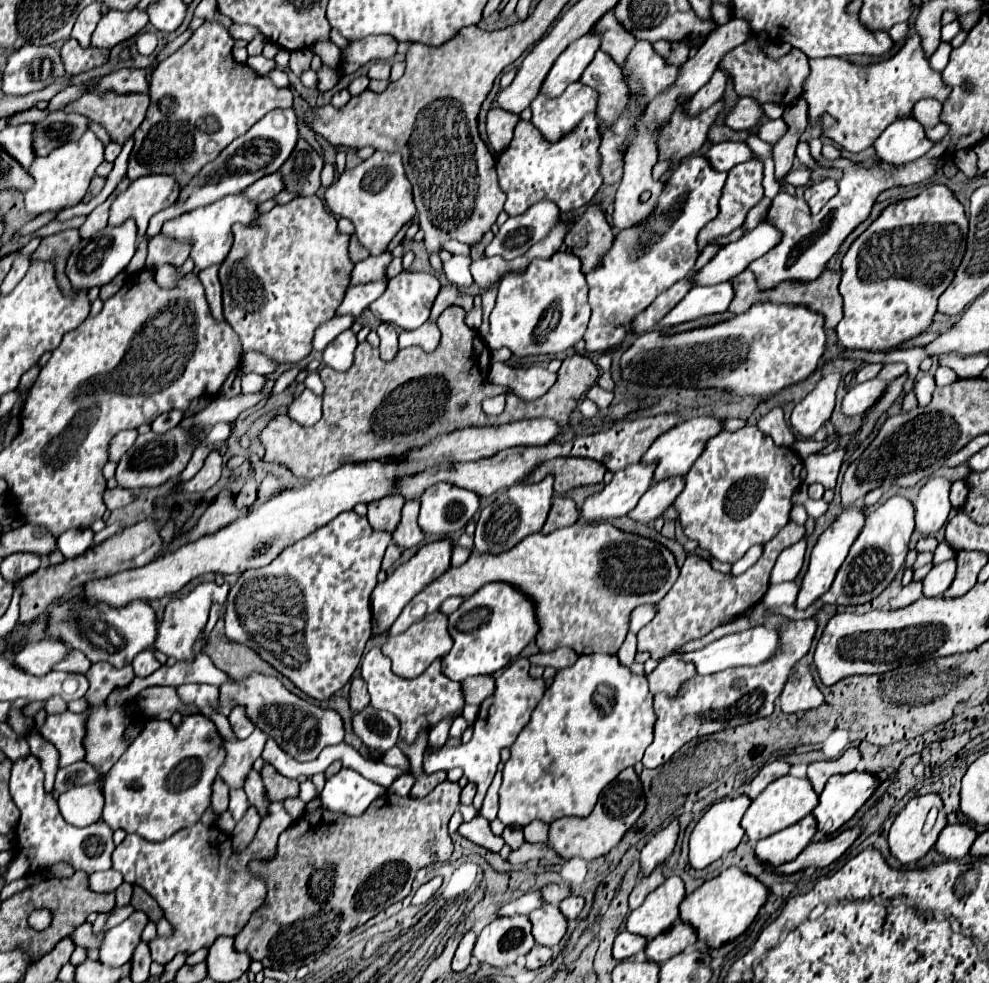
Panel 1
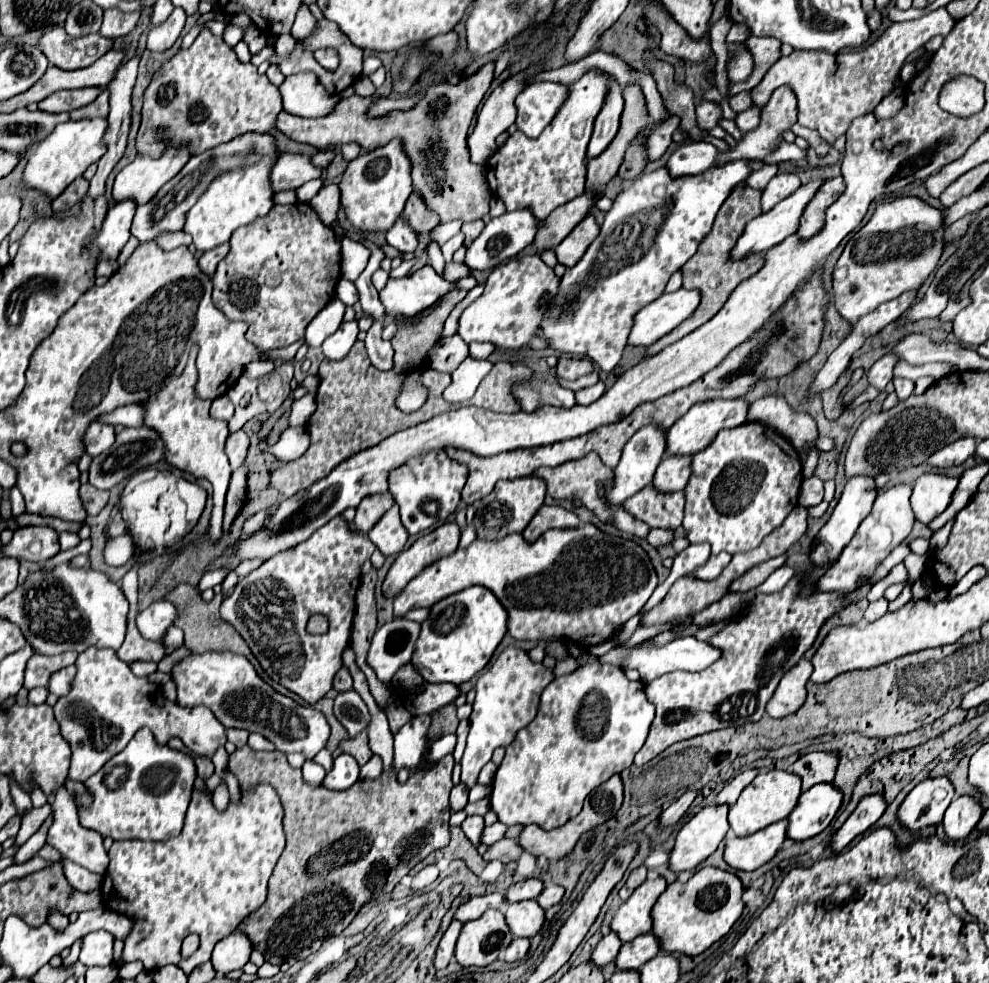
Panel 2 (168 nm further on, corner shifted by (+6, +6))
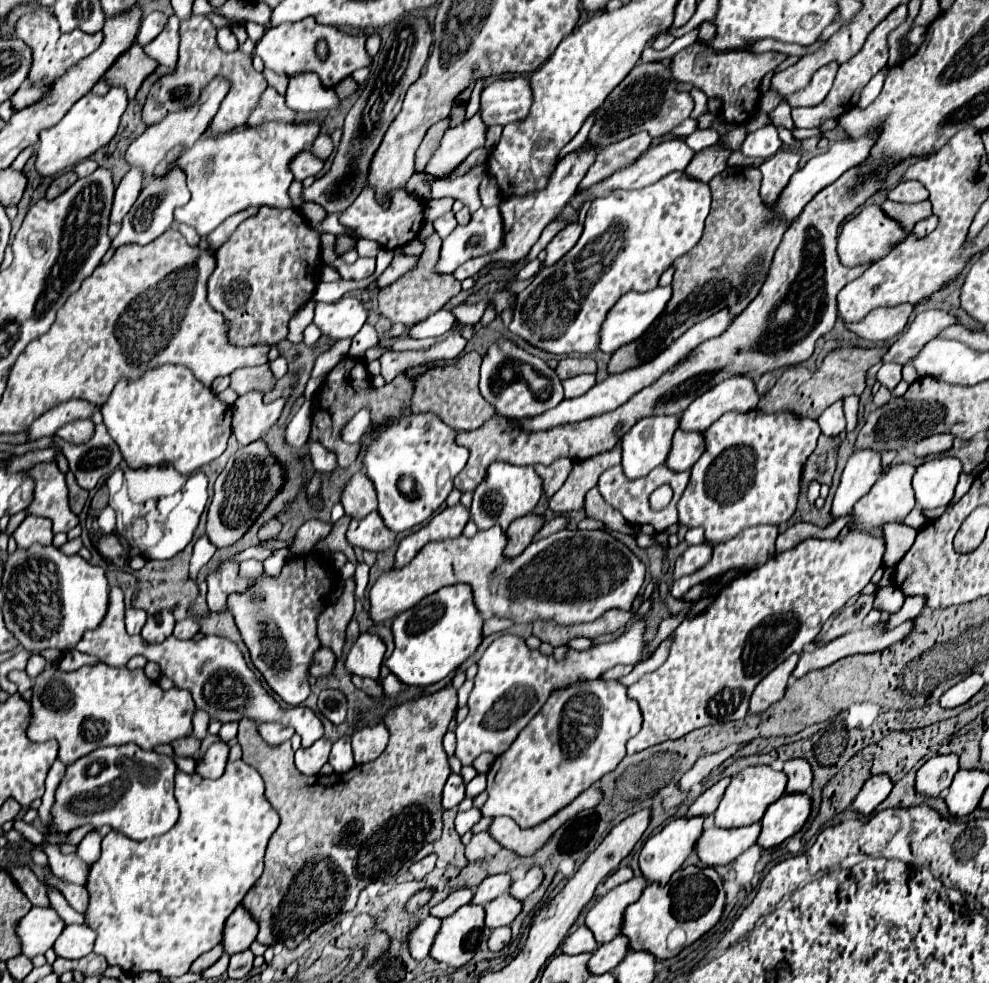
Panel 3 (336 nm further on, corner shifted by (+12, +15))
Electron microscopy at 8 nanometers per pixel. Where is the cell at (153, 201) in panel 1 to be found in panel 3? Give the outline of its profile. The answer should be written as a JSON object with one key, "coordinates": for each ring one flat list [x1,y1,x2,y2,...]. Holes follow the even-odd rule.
{"coordinates":[[216,76,208,86,204,86,204,90,200,92,200,98,196,100,196,104,180,110,180,112,174,112,174,114,168,114,164,120,160,120,158,124,152,124,146,128,146,132,142,136,138,136,128,152,126,152,126,160,132,164,132,166,140,166,144,170,144,176,150,180,152,178,152,172,154,168,158,166,158,162,178,144,184,144,186,148,190,148,208,128,208,124,212,122,212,116,216,116,218,108,220,108,220,102,224,100,224,96,228,94,228,80,224,76]]}

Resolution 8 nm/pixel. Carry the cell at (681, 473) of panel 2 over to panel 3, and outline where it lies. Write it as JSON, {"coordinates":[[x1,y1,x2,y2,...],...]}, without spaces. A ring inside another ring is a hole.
{"coordinates":[[678,430,672,440,672,450,668,454,666,466,670,470,682,472,690,470,704,452,704,434,702,432,684,432]]}

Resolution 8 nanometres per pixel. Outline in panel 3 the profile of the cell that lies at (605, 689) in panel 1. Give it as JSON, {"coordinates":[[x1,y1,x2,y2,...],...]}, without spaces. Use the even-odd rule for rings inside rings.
{"coordinates":[[592,680,572,684,570,688,556,690,546,700,542,710,530,720,530,724,518,734,512,746,500,754,488,770,488,800,480,808,482,816,496,818,508,816,520,828,532,828,558,810,568,806,580,792,588,790,594,782,598,782,604,774,616,768,616,764,626,756,626,742,640,732,642,712,634,700,628,698,626,686,616,680]]}

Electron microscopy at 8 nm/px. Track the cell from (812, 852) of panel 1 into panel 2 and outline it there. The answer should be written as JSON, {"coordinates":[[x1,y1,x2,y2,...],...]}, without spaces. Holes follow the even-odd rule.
{"coordinates":[[868,795,864,797,856,811,844,821,844,825,830,837,830,849,834,853,840,853,854,837,862,835,870,825,874,825,886,809,886,803,880,795]]}

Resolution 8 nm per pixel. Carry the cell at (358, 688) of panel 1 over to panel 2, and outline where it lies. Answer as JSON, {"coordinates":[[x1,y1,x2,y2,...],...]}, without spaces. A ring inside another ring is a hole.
{"coordinates":[[342,667,338,671,338,675,334,677,334,689,336,691,350,691,352,689,352,677,350,677,348,667]]}

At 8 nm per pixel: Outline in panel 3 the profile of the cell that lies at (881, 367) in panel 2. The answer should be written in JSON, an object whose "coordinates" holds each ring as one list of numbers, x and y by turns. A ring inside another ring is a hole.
{"coordinates":[[944,310,920,312,914,318,914,322,910,324,910,328,904,330,902,336,890,346,890,350,884,354,882,362,894,362,900,366,908,364,908,360,912,360,912,356,916,356,916,352,920,352,920,348,924,348,924,344,934,340,944,328,948,328,956,322,958,322,958,318]]}

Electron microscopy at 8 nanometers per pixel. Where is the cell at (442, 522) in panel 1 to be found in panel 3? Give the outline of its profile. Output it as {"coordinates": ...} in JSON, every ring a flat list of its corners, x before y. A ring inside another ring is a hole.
{"coordinates":[[408,414,388,420,378,436,364,446,362,464,378,494,378,514,394,532,410,530,430,518,454,488,456,474,466,466,468,450,456,444,456,432,436,414]]}

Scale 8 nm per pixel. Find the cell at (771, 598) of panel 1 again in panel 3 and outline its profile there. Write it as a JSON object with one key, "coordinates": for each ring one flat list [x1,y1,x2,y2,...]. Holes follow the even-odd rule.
{"coordinates":[[894,464,890,466,888,472,882,474,882,478,872,486,872,490,860,498,854,504,854,530,870,530,870,528,880,528,884,522,902,522,908,516,908,510,914,508,916,498,912,490,912,474,914,474,912,464]]}

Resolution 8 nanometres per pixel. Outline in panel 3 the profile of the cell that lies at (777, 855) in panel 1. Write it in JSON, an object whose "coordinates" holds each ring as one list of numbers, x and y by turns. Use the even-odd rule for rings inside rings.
{"coordinates":[[714,816,706,818,700,840,696,840,696,854,700,862,706,866,730,864,744,850,748,850,760,834,760,824,752,824,748,828,732,828,722,830,714,824]]}

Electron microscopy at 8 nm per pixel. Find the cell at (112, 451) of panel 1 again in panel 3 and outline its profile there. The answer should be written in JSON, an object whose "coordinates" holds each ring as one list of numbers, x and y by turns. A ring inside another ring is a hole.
{"coordinates":[[82,418,82,420,74,420,74,422,68,422,64,424,62,428,56,430,56,436,68,440,68,442,74,442,74,444,80,444,80,442,86,442,90,436,92,436,94,428,92,428,92,420,88,418]]}

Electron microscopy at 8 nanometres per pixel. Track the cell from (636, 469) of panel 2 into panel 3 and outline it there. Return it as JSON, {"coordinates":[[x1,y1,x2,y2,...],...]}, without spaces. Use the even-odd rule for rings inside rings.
{"coordinates":[[650,416,650,418,642,418,638,420,630,432,624,434,622,438,622,466,624,466,624,474,630,480,642,478,648,472,652,472,656,466,664,464,672,446,672,436,678,430,680,424,680,416]]}

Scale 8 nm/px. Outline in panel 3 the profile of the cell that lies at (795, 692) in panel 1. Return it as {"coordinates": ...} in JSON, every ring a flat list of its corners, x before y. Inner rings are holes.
{"coordinates":[[792,654,790,658,786,658,782,664,778,664,768,676,764,676,760,680,760,684,754,688,752,696,750,696,750,706,748,710,752,714,758,714,758,712,764,712,770,704,778,702,782,696,784,696,784,690,786,690,786,682,794,670,798,662,798,654]]}

